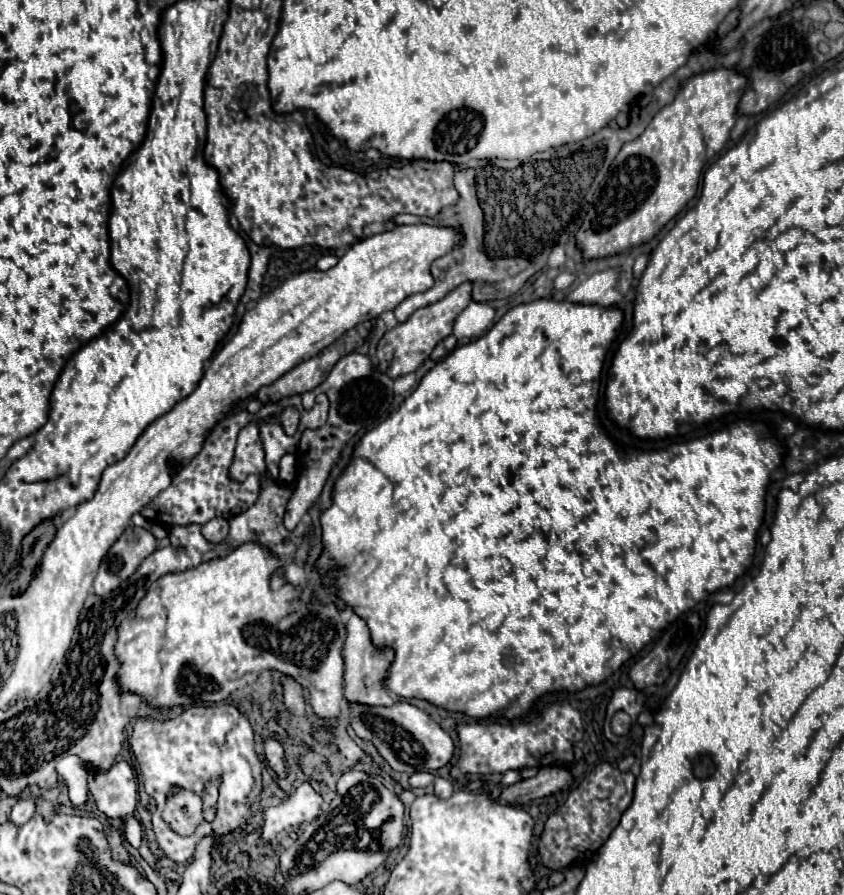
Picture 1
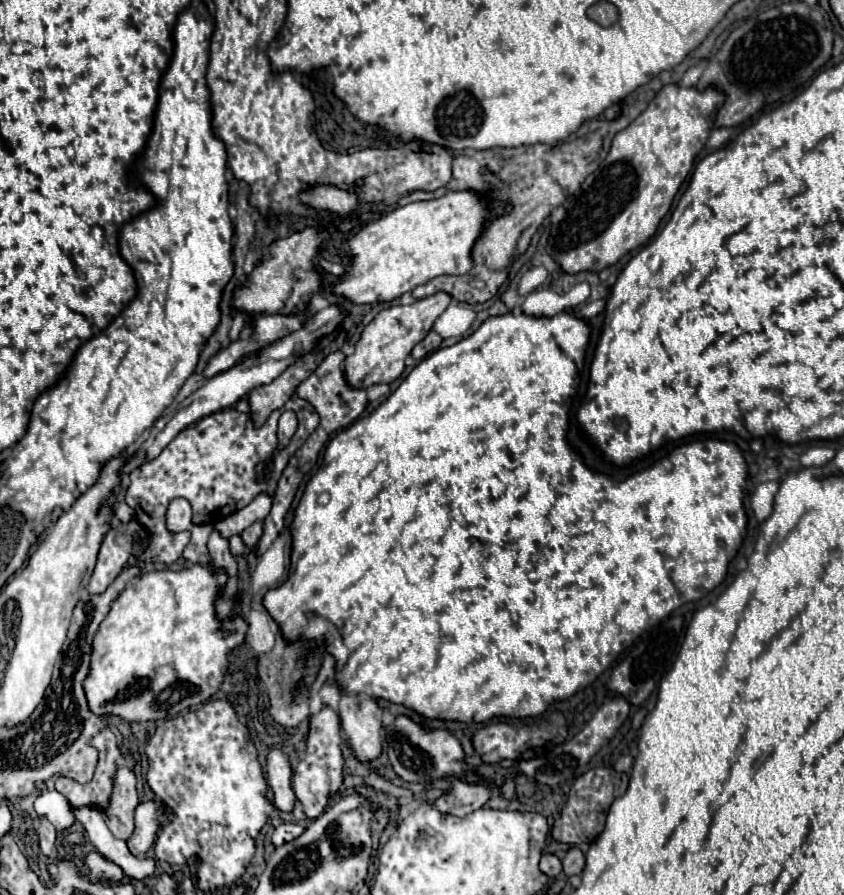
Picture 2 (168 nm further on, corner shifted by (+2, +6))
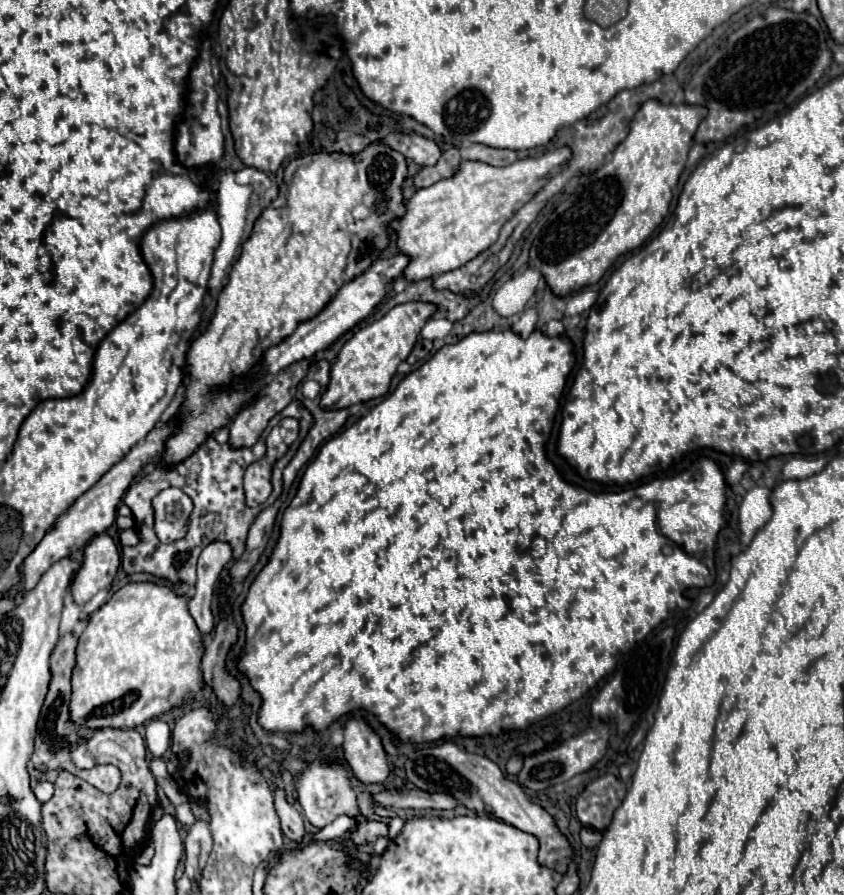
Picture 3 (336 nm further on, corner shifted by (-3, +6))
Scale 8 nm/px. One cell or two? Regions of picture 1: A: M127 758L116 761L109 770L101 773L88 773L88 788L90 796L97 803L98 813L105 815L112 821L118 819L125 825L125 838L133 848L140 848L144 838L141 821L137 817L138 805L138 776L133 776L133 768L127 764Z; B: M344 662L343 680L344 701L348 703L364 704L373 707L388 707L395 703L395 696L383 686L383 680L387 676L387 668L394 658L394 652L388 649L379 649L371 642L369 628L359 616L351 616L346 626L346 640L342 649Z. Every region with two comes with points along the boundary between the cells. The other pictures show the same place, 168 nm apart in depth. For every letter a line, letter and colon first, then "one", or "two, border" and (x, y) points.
A: one
B: one

